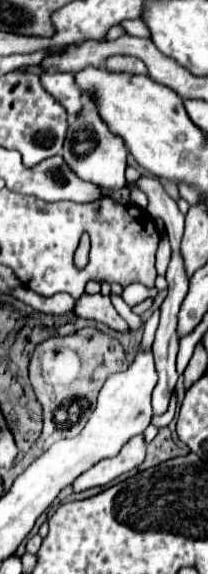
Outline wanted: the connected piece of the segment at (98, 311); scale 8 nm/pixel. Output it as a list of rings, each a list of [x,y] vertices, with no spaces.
[[[83,294],[77,300],[75,314],[81,316],[81,318],[87,318],[87,320],[101,322],[101,324],[105,324],[107,328],[111,328],[115,332],[129,332],[127,322],[117,314],[117,310],[113,308],[109,296],[101,296],[101,294],[89,296],[89,294]]]

